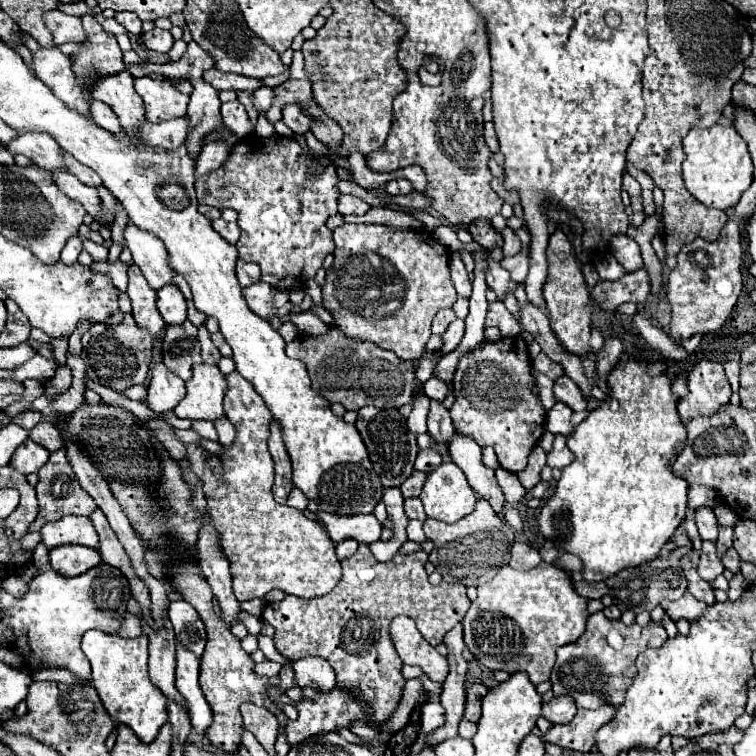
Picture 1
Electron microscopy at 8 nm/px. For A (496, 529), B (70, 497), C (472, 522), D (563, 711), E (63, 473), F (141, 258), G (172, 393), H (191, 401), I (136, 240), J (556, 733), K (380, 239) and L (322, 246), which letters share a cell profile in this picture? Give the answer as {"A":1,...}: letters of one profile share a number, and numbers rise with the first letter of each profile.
{"A":1,"B":2,"C":1,"D":3,"E":2,"F":4,"G":5,"H":6,"I":4,"J":7,"K":8,"L":9}

